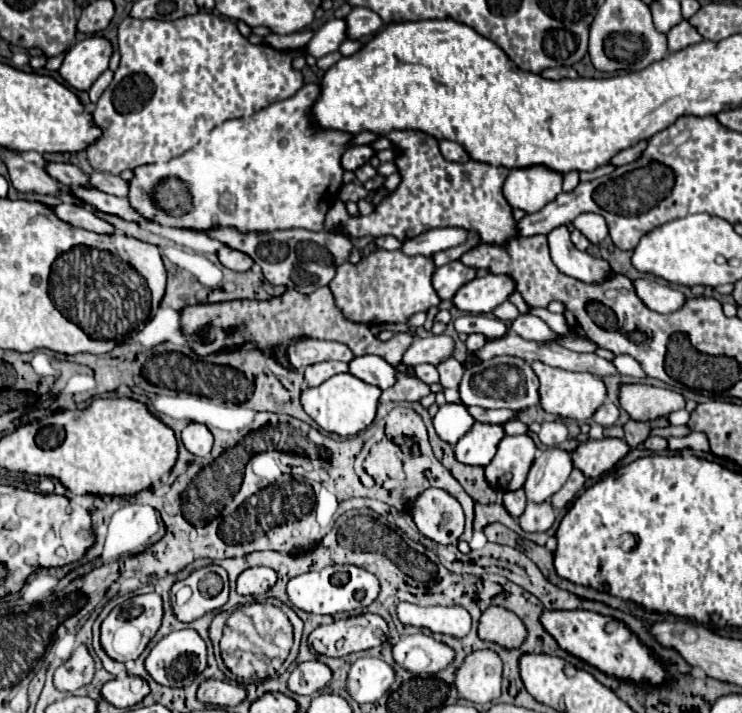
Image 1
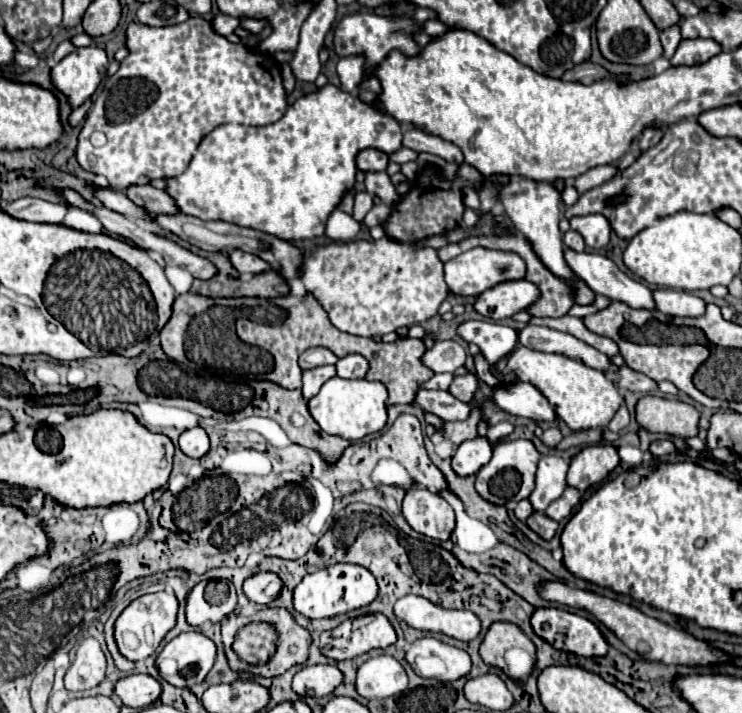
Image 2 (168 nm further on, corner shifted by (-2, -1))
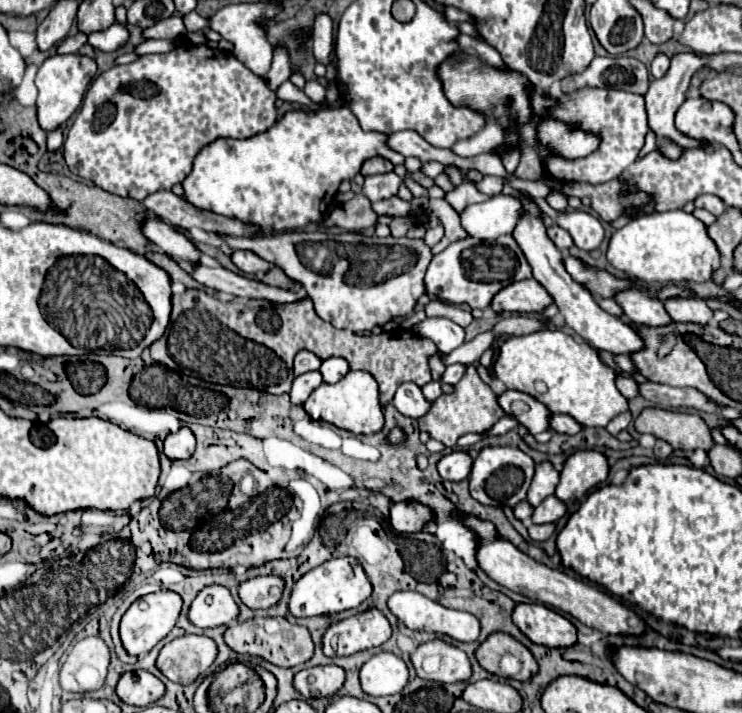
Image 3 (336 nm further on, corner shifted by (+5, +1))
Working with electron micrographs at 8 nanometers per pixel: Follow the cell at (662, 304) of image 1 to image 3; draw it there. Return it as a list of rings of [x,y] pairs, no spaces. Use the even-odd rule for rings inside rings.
[[[697,296],[691,298],[667,298],[663,302],[667,314],[675,322],[695,322],[695,324],[709,324],[711,308]]]

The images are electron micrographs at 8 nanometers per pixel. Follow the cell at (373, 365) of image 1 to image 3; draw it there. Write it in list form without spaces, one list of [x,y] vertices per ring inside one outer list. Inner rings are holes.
[[[327,358],[321,364],[321,374],[323,374],[323,382],[339,382],[347,372],[349,372],[349,364],[345,358]]]

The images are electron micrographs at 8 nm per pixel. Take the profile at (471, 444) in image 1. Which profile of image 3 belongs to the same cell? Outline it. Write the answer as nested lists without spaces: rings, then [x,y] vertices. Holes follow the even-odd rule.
[[[453,450],[439,460],[437,468],[439,468],[441,478],[451,480],[451,482],[459,482],[469,476],[471,464],[473,464],[473,458],[465,450]]]

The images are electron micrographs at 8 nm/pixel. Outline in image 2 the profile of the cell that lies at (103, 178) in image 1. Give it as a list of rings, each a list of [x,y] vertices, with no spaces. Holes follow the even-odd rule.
[[[130,186],[124,190],[124,194],[138,206],[146,208],[152,214],[178,214],[180,208],[176,208],[176,202],[168,192],[158,190],[154,186]]]

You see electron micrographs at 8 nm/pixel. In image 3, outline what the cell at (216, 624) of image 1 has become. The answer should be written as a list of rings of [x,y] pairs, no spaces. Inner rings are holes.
[[[273,616],[251,618],[247,622],[229,624],[225,632],[225,644],[239,654],[259,656],[275,666],[285,666],[285,668],[299,666],[313,656],[313,640],[309,636],[309,630],[287,622],[285,618],[273,618]]]

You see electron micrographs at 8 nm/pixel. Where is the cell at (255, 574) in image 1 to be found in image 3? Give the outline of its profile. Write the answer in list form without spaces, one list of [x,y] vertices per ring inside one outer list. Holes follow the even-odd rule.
[[[257,576],[239,586],[239,598],[247,608],[271,608],[279,602],[283,580],[277,576]]]

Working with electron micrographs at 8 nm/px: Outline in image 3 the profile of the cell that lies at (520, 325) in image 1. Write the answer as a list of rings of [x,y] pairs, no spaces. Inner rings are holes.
[[[621,372],[615,374],[615,386],[619,388],[619,392],[621,392],[625,398],[637,396],[637,382],[631,380],[631,378],[627,378],[627,376],[623,376]]]

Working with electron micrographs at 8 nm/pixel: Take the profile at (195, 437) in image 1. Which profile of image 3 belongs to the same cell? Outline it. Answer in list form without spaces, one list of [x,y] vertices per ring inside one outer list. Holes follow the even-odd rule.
[[[183,426],[179,432],[169,434],[165,438],[165,454],[171,460],[191,458],[193,452],[195,452],[195,434],[191,432],[191,428]]]

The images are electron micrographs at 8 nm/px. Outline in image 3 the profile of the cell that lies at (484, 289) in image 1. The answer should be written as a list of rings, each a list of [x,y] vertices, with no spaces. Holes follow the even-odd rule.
[[[529,278],[511,282],[509,286],[501,288],[491,300],[491,310],[497,314],[501,312],[533,314],[541,312],[547,304],[551,304],[549,292],[535,278]]]

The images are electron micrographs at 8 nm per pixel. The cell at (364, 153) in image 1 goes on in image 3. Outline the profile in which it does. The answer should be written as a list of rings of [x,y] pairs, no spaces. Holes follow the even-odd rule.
[[[375,156],[375,158],[369,158],[363,162],[361,166],[361,174],[363,176],[371,176],[371,174],[383,174],[383,172],[391,172],[393,170],[393,164],[381,156]]]

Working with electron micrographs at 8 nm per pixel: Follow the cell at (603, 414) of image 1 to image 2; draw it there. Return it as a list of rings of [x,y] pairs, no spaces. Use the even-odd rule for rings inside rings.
[[[622,406],[622,408],[616,412],[616,416],[610,420],[608,430],[612,430],[612,432],[620,432],[622,428],[628,426],[628,422],[630,422],[630,412],[628,412],[626,406]]]

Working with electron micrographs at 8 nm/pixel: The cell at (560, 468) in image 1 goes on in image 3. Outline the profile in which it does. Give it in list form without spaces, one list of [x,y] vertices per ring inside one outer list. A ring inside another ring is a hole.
[[[543,460],[535,466],[535,476],[527,492],[527,502],[531,506],[539,506],[547,496],[551,496],[557,488],[559,482],[559,472],[549,460]]]

